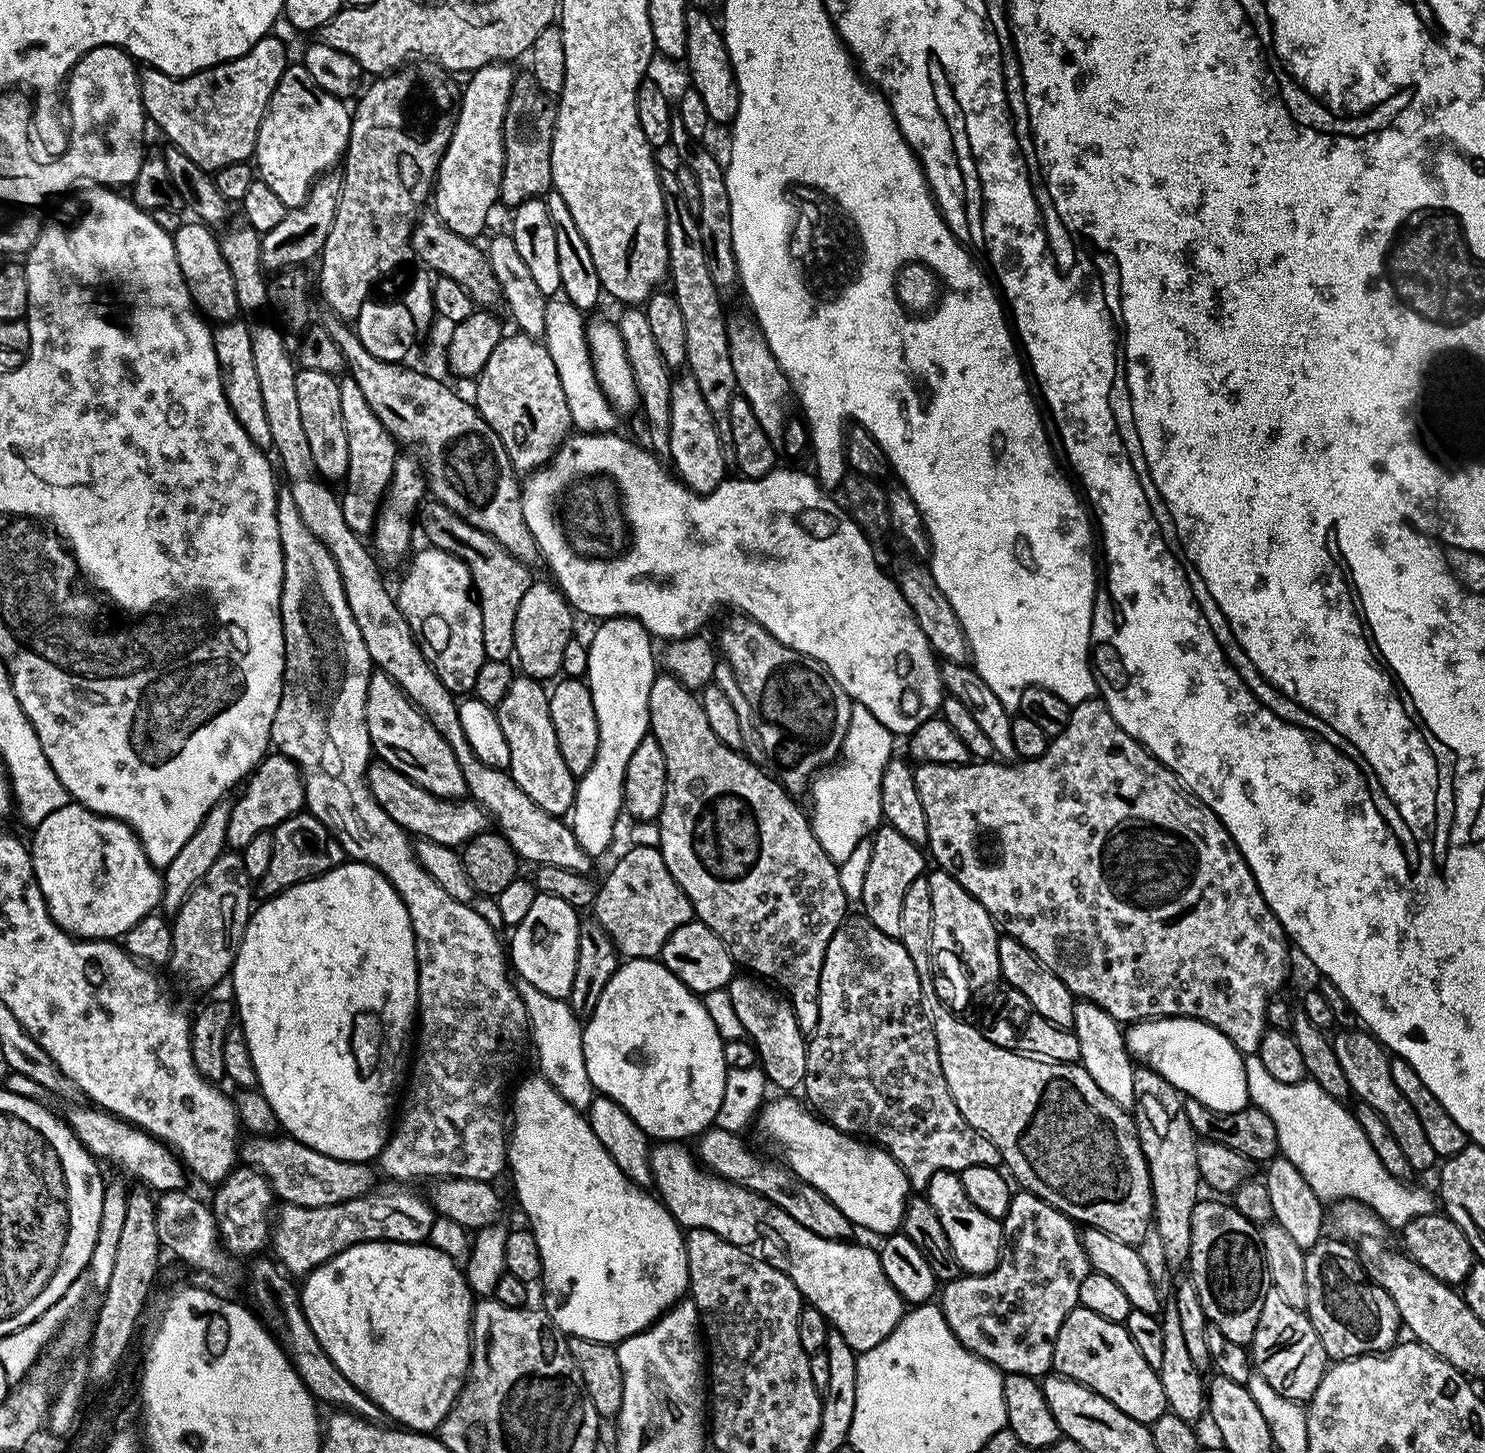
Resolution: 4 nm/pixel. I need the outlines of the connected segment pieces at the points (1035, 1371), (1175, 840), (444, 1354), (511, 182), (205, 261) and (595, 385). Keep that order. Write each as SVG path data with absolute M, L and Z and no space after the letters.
M1027 1190L1017 1191L1015 1195L1013 1195L1010 1206L1004 1215L1002 1227L1006 1247L1003 1249L996 1268L989 1272L984 1272L980 1276L961 1274L957 1276L955 1280L947 1281L947 1283L939 1289L938 1303L942 1314L946 1318L946 1326L950 1326L950 1330L954 1330L954 1338L958 1338L958 1342L962 1342L962 1346L966 1346L966 1350L970 1350L974 1353L979 1360L985 1360L986 1363L993 1364L993 1366L999 1368L1001 1373L1004 1374L1017 1372L1023 1376L1043 1378L1052 1372L1052 1355L1054 1354L1054 1342L1058 1338L1058 1330L1062 1330L1062 1322L1066 1322L1066 1318L1080 1303L1078 1290L1082 1286L1082 1278L1086 1278L1086 1274L1090 1271L1088 1255L1084 1253L1084 1242L1074 1221L1066 1214L1059 1212L1054 1206L1047 1204L1042 1198L1038 1198L1033 1192Z
M1089 698L1072 708L1070 722L1062 734L1051 737L1046 754L1019 762L921 763L915 769L918 798L926 810L927 851L936 859L935 867L950 874L992 916L999 931L1013 936L1046 970L1053 972L1073 996L1106 1010L1121 1025L1162 1016L1185 1016L1201 1020L1226 1034L1241 1054L1255 1054L1268 1028L1268 1004L1288 976L1290 941L1274 910L1262 898L1258 882L1238 850L1226 826L1202 801L1196 799L1176 775L1151 752L1147 752L1110 714L1103 699Z
M371 1240L365 1244L350 1246L337 1254L333 1260L319 1264L314 1271L303 1277L301 1284L304 1285L299 1285L298 1295L306 1322L310 1326L310 1330L314 1330L314 1338L318 1338L322 1350L326 1350L326 1354L334 1362L334 1366L338 1370L342 1370L344 1377L355 1388L362 1390L373 1403L377 1404L388 1420L389 1418L392 1419L389 1421L414 1432L435 1433L439 1429L440 1423L446 1418L448 1411L454 1406L454 1402L464 1385L464 1377L468 1375L468 1363L472 1360L474 1293L461 1265L429 1242L399 1244L398 1242L389 1242L389 1240Z
M530 74L517 75L512 82L504 115L504 165L500 179L499 203L515 210L527 200L543 197L552 188L552 143L556 129L557 105L534 82Z
M185 222L178 231L172 233L178 270L182 270L182 278L192 296L193 304L209 321L235 320L240 307L238 294L234 294L234 278L230 278L230 266L226 266L226 258L222 258L217 233L212 232L215 231L207 224Z
M552 298L546 306L546 330L542 343L548 347L550 358L558 370L562 381L562 391L566 394L566 406L570 406L573 429L580 432L616 432L618 413L606 398L592 365L592 355L588 349L585 313L569 300Z

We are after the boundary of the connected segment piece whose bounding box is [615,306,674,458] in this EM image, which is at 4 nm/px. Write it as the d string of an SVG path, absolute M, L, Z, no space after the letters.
M628 306L623 309L620 320L615 321L622 334L622 342L626 346L626 358L630 362L630 370L634 374L636 389L640 394L639 411L644 411L644 424L648 427L648 440L651 451L661 458L671 457L670 452L670 390L673 373L666 366L658 345L654 343L654 333L650 330L650 322L646 322L643 307Z

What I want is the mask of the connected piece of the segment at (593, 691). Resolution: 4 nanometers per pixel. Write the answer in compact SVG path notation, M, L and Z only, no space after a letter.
M609 616L601 619L592 636L587 641L588 671L586 683L592 701L594 714L598 718L598 754L594 754L594 762L590 762L590 770L576 782L576 801L572 804L570 823L572 833L578 838L582 850L593 858L599 858L612 844L616 836L616 819L622 816L624 807L624 779L626 778L626 762L630 762L630 754L638 747L638 742L649 735L650 729L650 686L654 686L658 675L658 656L652 653L653 637L644 629L640 620L631 616Z

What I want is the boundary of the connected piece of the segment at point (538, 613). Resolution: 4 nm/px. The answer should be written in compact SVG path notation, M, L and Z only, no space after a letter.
M537 579L526 590L526 594L522 594L522 602L518 602L518 618L514 618L515 663L518 668L520 663L519 671L523 675L541 682L551 681L561 675L562 654L574 636L572 605L564 599L555 583L545 580Z

